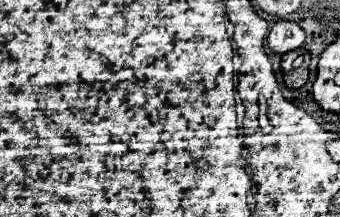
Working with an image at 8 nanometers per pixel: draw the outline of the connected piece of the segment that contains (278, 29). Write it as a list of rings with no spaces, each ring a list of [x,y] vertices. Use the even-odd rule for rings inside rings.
[[[276,22],[268,34],[268,48],[274,54],[286,54],[304,44],[304,30],[296,22]]]

